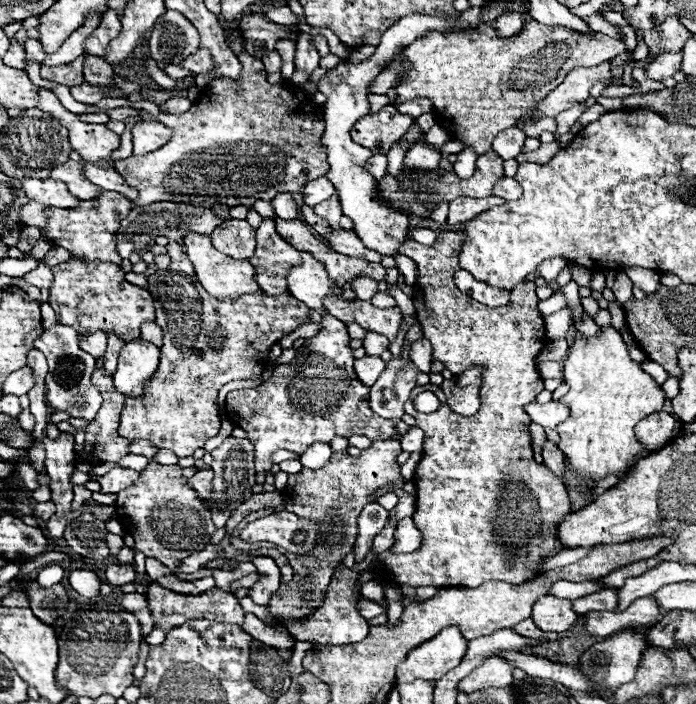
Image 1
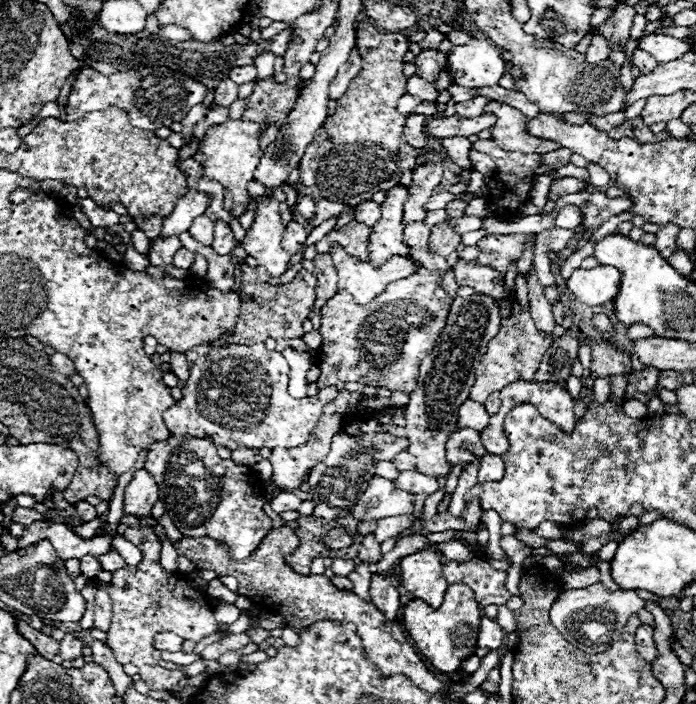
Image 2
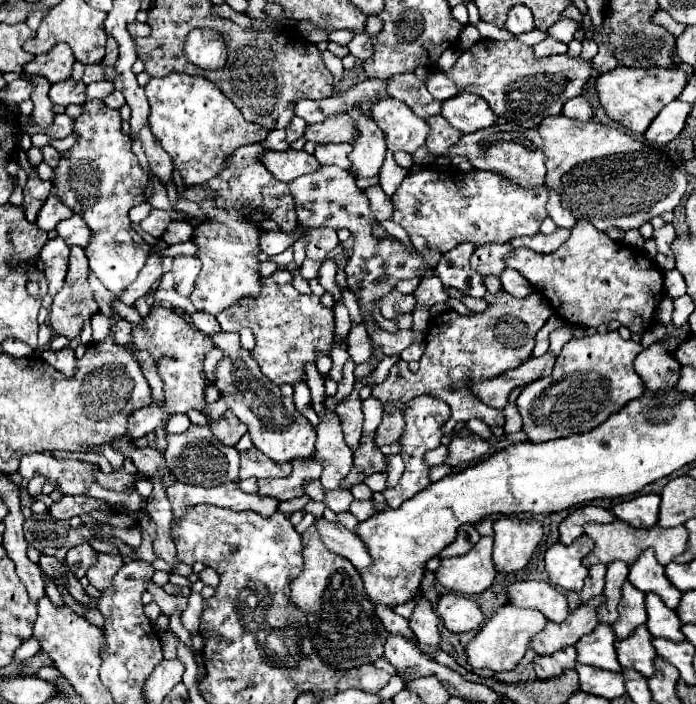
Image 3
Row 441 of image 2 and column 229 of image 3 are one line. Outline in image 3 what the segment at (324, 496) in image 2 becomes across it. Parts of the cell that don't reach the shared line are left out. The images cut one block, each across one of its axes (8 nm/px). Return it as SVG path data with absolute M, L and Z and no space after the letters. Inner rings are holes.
M218 332L212 336L212 342L224 350L224 360L216 368L214 384L220 388L220 394L226 398L234 416L246 424L254 446L274 462L290 462L292 458L312 456L316 430L296 412L292 398L282 396L280 388L260 372L258 364L250 358L250 352L240 346L240 336L236 332Z

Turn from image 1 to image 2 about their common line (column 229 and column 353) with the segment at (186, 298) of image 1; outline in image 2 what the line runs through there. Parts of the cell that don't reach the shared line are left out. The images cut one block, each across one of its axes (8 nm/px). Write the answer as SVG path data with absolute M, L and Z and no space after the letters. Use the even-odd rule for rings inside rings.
M422 266L416 268L414 274L408 278L390 282L384 290L384 294L378 294L368 302L368 306L360 306L352 300L352 296L344 290L338 290L320 310L320 334L322 334L322 344L316 350L316 366L320 368L320 378L318 386L336 386L346 384L346 382L360 382L364 386L384 386L388 390L404 390L412 394L418 386L418 370L420 362L432 352L436 346L436 340L440 332L444 330L448 310L450 310L452 298L444 292L440 286L438 274L430 272Z

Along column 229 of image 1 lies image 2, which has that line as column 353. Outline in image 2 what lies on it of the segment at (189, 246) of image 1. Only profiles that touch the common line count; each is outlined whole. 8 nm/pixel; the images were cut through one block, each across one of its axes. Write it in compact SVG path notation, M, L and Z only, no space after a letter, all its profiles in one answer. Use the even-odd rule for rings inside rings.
M332 244L328 254L336 266L338 288L350 292L356 304L368 304L386 288L386 284L394 282L394 278L406 278L416 270L416 266L404 256L388 258L388 262L374 268L372 262L362 262L346 254L340 244Z

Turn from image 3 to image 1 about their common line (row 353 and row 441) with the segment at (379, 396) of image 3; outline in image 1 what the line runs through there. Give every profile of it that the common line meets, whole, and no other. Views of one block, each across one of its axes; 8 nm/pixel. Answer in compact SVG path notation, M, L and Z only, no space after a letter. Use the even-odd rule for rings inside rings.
M440 232L436 236L436 242L432 246L422 246L414 240L406 240L402 246L400 246L400 254L404 256L410 256L416 264L418 264L418 282L414 284L414 306L416 306L416 316L418 316L418 322L422 324L422 330L424 330L424 338L430 340L432 344L432 360L438 360L444 364L446 370L450 370L452 374L464 374L468 372L472 366L482 366L482 386L480 386L480 410L471 417L463 417L453 412L447 404L446 397L443 397L442 391L434 391L434 389L426 389L423 386L416 386L411 394L408 402L406 402L406 414L414 416L416 422L418 422L418 428L424 430L424 454L422 454L422 460L418 462L416 466L416 474L414 474L414 484L416 484L416 512L414 512L414 524L416 528L422 532L422 544L418 550L410 552L410 554L393 554L390 550L383 552L382 554L372 554L368 552L364 556L364 560L356 562L352 568L346 568L344 564L340 564L336 570L334 570L334 576L330 580L330 586L326 590L326 596L324 596L324 602L322 606L318 606L308 618L304 620L286 620L284 626L286 630L300 642L316 642L316 644L322 644L322 646L344 646L344 644L354 644L354 642L360 642L363 640L369 632L369 624L366 619L359 615L356 602L360 598L360 576L364 572L368 572L370 568L376 568L378 576L392 576L392 582L386 580L386 584L394 584L394 586L412 586L412 588L420 588L420 586L436 586L436 588L450 588L450 586L464 586L464 588L474 588L474 586L480 586L484 582L490 582L490 580L500 580L500 582L508 582L508 584L524 584L528 580L532 580L536 574L538 574L538 564L544 560L544 558L550 558L558 552L564 550L564 546L558 542L558 526L560 522L564 520L564 516L570 512L570 500L568 500L568 492L566 492L566 486L542 464L536 464L534 462L534 452L532 452L532 436L530 436L530 418L528 414L524 414L524 404L528 402L534 402L536 396L544 390L544 382L536 370L536 356L542 352L544 348L544 342L546 342L546 332L544 332L544 318L542 314L538 312L538 296L536 296L536 284L534 282L520 282L516 288L512 288L512 296L510 296L510 304L506 306L500 306L500 308L488 308L488 306L480 306L480 302L468 298L466 294L462 294L456 284L454 284L454 274L458 270L458 254L460 254L460 246L462 246L462 234L458 232ZM422 391L432 391L440 401L440 408L432 412L432 414L420 414L413 408L413 399Z

